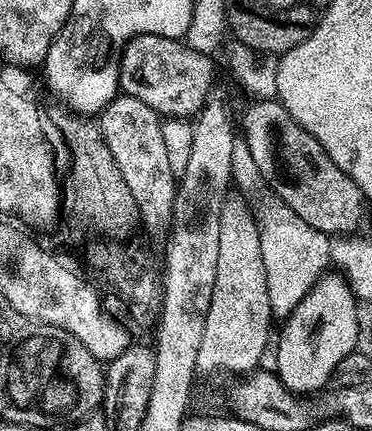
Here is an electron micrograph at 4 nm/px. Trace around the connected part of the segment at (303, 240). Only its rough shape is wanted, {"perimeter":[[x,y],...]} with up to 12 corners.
{"perimeter":[[280,198],[256,219],[274,317],[331,264],[330,235]]}

